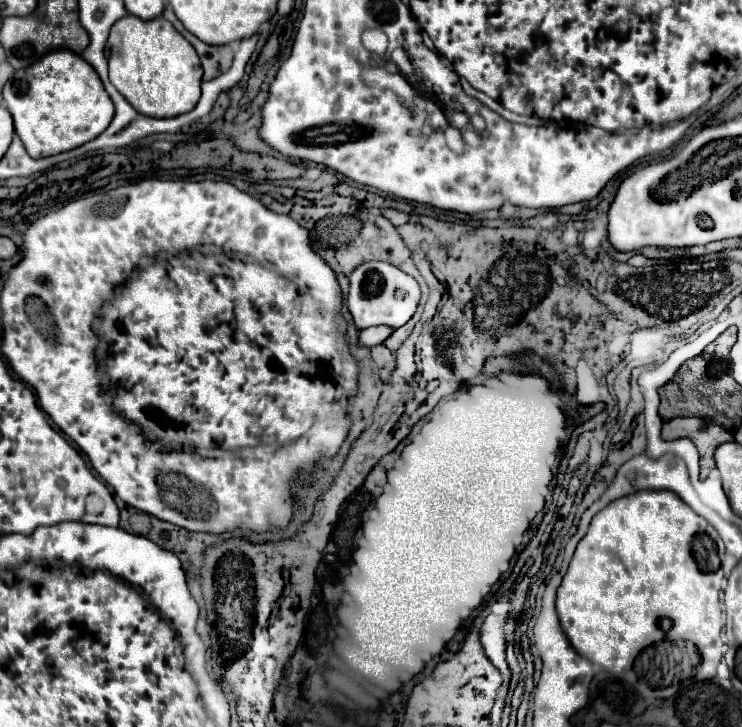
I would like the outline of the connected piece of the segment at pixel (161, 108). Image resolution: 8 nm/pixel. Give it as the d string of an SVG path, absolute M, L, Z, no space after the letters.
M130 14L120 18L110 30L106 58L110 64L110 82L144 116L166 118L184 114L200 98L202 70L198 54L162 16L154 20L142 20Z

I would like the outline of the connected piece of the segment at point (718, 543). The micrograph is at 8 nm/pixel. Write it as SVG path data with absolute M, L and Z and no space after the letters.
M640 490L632 492L628 496L622 496L618 500L612 500L604 510L600 510L586 532L586 536L578 542L578 548L570 560L568 572L562 580L562 586L558 588L558 598L556 598L556 610L560 624L570 640L570 644L576 648L578 654L586 656L590 662L602 666L616 678L632 684L646 700L656 700L656 698L670 698L678 692L678 684L686 678L694 680L710 680L716 676L716 668L720 664L722 652L724 652L724 642L720 640L722 632L722 610L720 610L720 582L722 582L722 560L724 560L724 542L718 536L716 528L708 524L706 518L698 516L686 502L682 502L674 492L670 490Z

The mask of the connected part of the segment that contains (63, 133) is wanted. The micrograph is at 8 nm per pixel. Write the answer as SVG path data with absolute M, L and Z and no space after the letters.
M64 48L50 50L32 66L16 70L4 86L4 100L14 118L14 130L32 158L54 156L86 144L102 134L114 116L112 98L108 98L96 70Z

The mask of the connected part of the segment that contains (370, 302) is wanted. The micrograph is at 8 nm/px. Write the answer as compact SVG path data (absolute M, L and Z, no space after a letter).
M364 262L350 274L350 314L354 318L354 324L358 328L370 328L370 326L392 326L400 328L404 326L412 314L416 312L416 306L420 302L420 286L418 282L402 272L400 268L388 264L388 262Z

